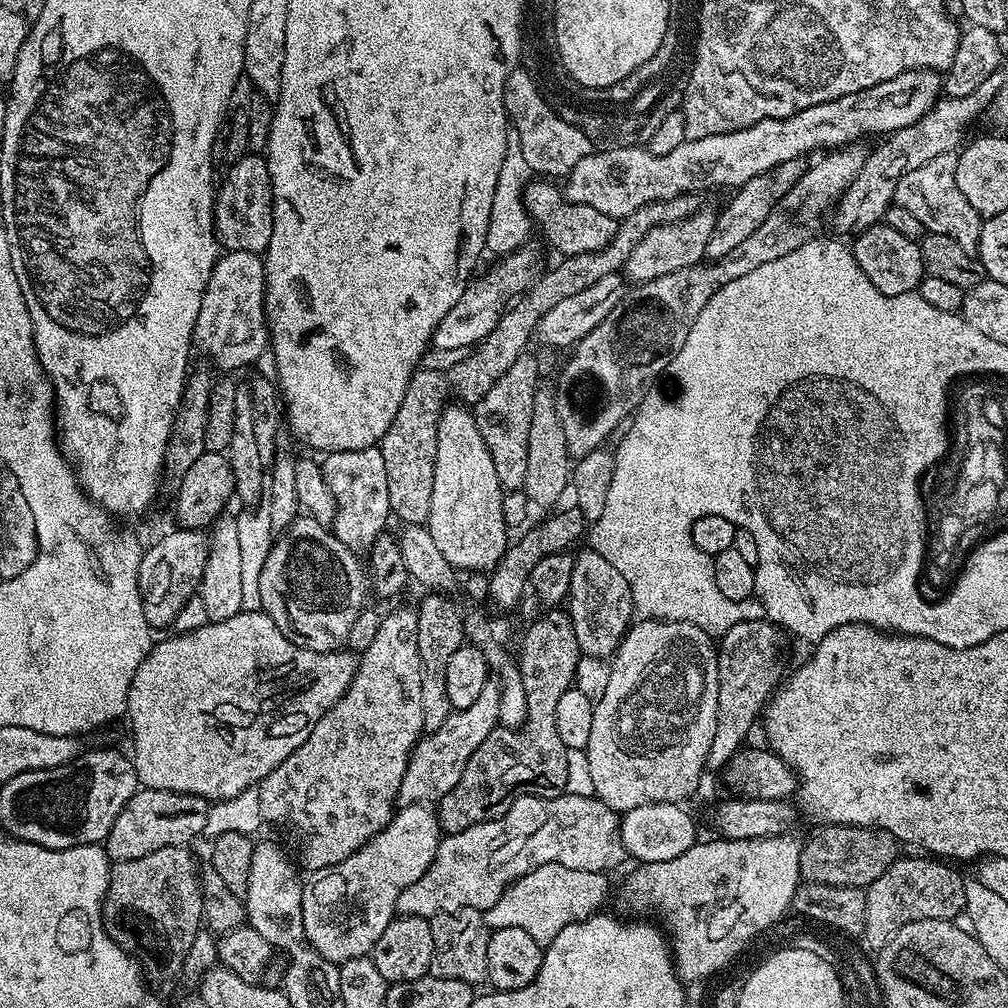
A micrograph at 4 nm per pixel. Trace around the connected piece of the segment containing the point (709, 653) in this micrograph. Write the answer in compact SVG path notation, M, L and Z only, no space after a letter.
M640 620L624 633L610 664L606 690L594 704L594 726L586 749L588 776L596 799L618 814L654 802L687 801L687 796L699 786L700 775L705 775L706 754L710 754L714 742L718 714L717 651L713 637L681 620Z

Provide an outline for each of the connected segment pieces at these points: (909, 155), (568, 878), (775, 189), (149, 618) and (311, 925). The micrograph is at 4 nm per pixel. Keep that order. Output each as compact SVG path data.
M1003 71L990 74L990 78L986 78L986 82L978 86L978 90L962 98L948 96L938 99L918 122L885 135L879 141L881 144L873 152L869 151L865 155L864 165L856 175L856 181L836 201L836 207L830 216L830 224L833 224L840 232L859 234L870 226L881 223L886 210L894 202L892 195L902 174L910 174L910 170L918 170L918 166L926 166L926 162L930 162L930 158L936 158L938 154L955 153L965 143L969 135L967 134L968 127L983 112L985 115L989 111L993 98L1006 82L1004 75Z
M561 864L538 866L515 880L502 894L502 898L487 908L484 921L492 930L518 926L518 930L526 930L534 942L546 946L563 928L584 920L599 909L596 907L603 902L608 892L608 879L603 872L570 870L570 866Z
M803 159L782 162L768 172L750 178L731 193L733 196L729 198L728 205L716 212L713 233L710 234L707 246L706 256L709 261L715 262L723 256L729 256L738 246L742 246L742 242L746 242L746 238L750 238L750 234L754 234L754 230L758 230L758 226L762 226L762 222L766 222L766 214L770 214L777 202L792 189L794 182L802 178L806 170L804 163Z
M177 527L176 532L168 532L161 540L143 549L138 570L140 597L144 600L146 622L153 630L172 626L182 606L192 596L197 595L202 582L202 570L206 570L208 536L203 531Z
M403 805L369 844L350 858L311 873L304 885L302 922L312 948L337 966L350 958L368 956L382 930L397 915L399 894L426 872L436 857L442 829L435 811L427 805Z

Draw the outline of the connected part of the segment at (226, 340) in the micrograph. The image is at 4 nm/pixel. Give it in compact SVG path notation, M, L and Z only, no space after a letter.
M225 251L217 259L204 291L202 310L198 310L198 322L194 322L192 342L195 351L209 356L204 358L224 374L254 363L263 352L265 355L270 333L264 315L264 262L257 253Z

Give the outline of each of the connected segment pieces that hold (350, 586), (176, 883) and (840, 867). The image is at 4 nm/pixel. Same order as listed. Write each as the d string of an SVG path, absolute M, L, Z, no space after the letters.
M307 514L297 515L296 519L284 531L275 537L266 566L262 566L258 578L258 590L262 594L260 607L298 646L315 652L335 652L347 645L347 635L361 611L366 608L366 568L361 557L351 552L336 537L331 527L319 524L314 517Z
M166 846L162 850L154 850L154 854L145 854L143 858L117 860L111 865L108 873L108 889L104 899L104 929L106 934L122 951L128 953L145 973L160 972L160 976L164 980L170 979L175 972L179 973L183 969L184 959L190 950L190 942L194 942L197 932L201 931L204 919L204 907L202 906L202 894L200 893L200 873L198 871L198 863L196 864L195 858L192 857L192 850L188 846Z
M830 824L819 829L800 850L800 878L809 884L829 884L867 889L901 855L901 841L881 828L853 824Z

